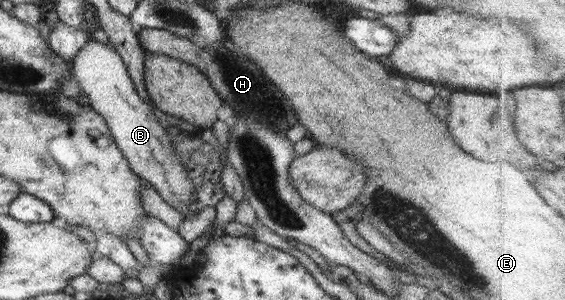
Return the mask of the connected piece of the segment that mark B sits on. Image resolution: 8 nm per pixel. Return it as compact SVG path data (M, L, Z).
M90 38L76 57L73 57L71 73L79 88L88 95L88 105L101 113L106 120L116 145L128 160L130 169L137 176L146 179L174 209L185 209L185 203L196 202L193 201L195 185L189 178L187 167L175 152L169 133L160 125L151 105L137 92L118 52Z

